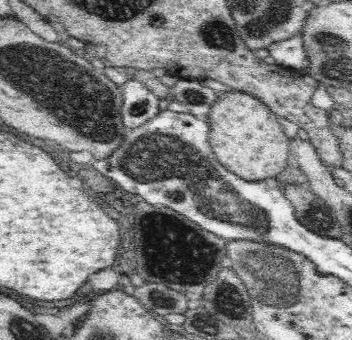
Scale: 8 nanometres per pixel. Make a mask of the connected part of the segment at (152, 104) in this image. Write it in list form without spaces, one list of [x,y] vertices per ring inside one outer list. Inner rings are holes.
[[[129,79],[121,89],[121,117],[124,128],[138,128],[160,111],[159,97],[142,83]]]

